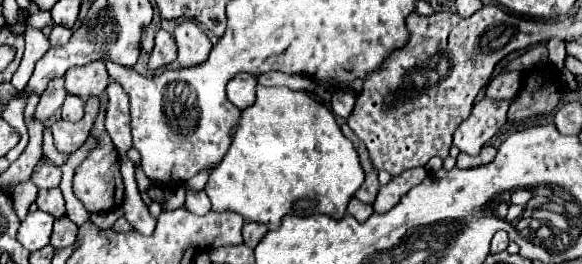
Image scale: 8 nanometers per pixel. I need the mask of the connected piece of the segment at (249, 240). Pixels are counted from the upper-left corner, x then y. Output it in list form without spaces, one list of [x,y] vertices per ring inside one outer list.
[[[247,222],[243,226],[243,238],[245,238],[245,244],[249,248],[255,248],[255,244],[261,242],[261,238],[267,234],[267,226],[265,224],[257,224],[257,222]]]

